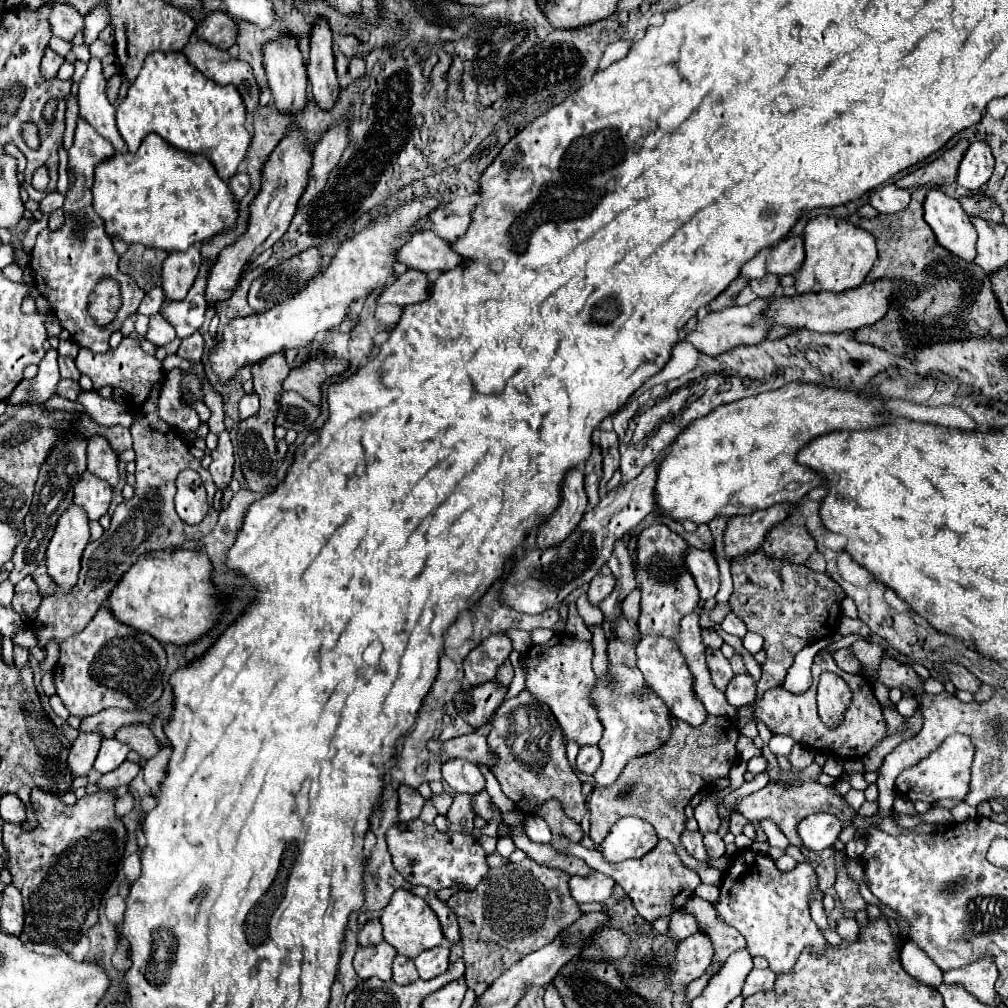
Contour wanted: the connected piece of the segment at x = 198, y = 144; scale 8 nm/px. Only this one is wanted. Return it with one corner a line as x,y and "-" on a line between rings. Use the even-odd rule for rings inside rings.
152,52
146,56
144,66
128,88
126,98
116,110
116,126
134,154
140,142
150,134
160,134
168,144
204,154
216,166
222,180
230,180
246,156
250,146
250,132
244,126
246,106
234,86
220,86
212,78
198,72
182,52

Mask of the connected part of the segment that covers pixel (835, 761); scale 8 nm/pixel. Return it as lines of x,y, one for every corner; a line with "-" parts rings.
830,756
826,760
826,764
822,766
822,772
832,776
832,778
840,778
842,776
842,760
838,756

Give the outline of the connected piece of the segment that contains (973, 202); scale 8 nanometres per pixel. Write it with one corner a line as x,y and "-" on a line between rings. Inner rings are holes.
968,196
962,198
960,204
968,216
978,216
982,220
1000,224
1000,208
996,208
996,204
992,204
992,200
986,196

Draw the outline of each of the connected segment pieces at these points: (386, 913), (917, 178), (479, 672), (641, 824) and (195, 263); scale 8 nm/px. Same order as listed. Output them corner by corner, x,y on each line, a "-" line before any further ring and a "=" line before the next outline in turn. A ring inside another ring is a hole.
400,890
392,894
388,906
382,910
380,922
384,926
384,940
392,944
398,954
404,954
408,958
416,958
422,950
434,948
444,940
440,922
436,920
436,914
428,908
426,900
410,894
408,890
=
960,140
954,148
946,150
940,158
936,158
930,164
896,180
896,186
898,188
914,188
914,186
942,186
942,184
956,182
958,164
960,164
966,148
968,148
968,140
=
494,634
482,640
462,662
464,680
470,686
494,680
498,668
512,652
512,642
504,634
=
628,816
622,818
616,826
612,826
608,840
602,842
602,856
610,862
640,858
646,856
650,850
654,850
656,844
658,836
652,824
636,816
=
196,246
184,252
172,252
168,260
164,260
162,268
162,290
168,300
184,300
188,290
192,288
202,258

